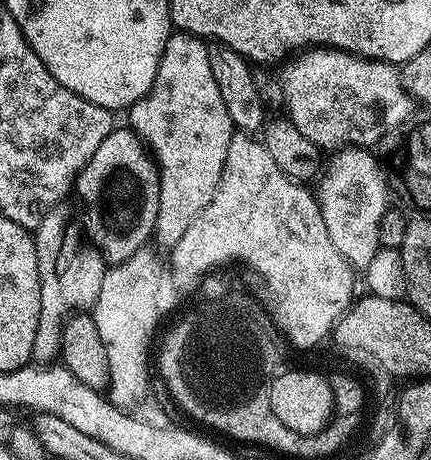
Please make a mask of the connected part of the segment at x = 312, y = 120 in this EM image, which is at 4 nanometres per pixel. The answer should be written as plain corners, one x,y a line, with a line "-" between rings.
323,45
301,53
280,74
284,111
296,129
318,148
355,145
370,149
374,142
377,144
389,131
411,118
412,95
402,84
395,64

